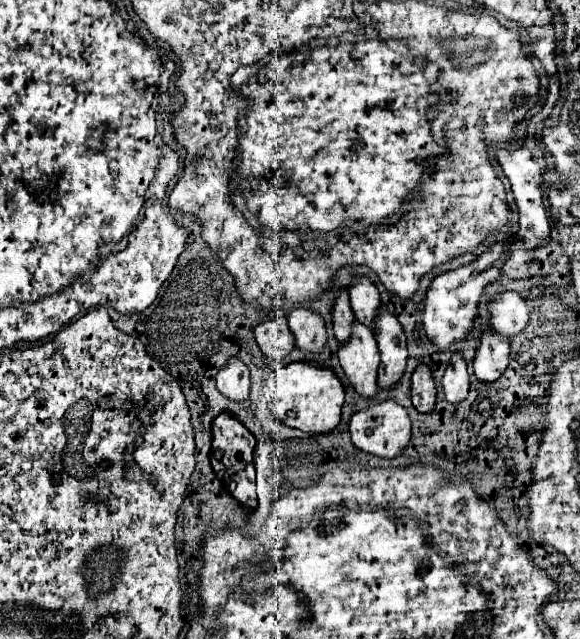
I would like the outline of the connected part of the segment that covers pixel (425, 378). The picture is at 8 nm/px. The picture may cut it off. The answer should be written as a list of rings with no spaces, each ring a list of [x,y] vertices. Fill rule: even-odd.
[[[420,363],[412,373],[412,405],[420,413],[432,411],[436,401],[436,383],[426,363]]]

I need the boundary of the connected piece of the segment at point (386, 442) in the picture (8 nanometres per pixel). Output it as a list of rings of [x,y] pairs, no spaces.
[[[386,399],[386,401],[380,401],[376,405],[370,405],[368,409],[356,411],[348,423],[354,447],[368,451],[368,453],[374,453],[374,455],[384,457],[384,459],[392,459],[392,457],[402,453],[402,449],[410,441],[410,427],[412,425],[410,425],[406,409],[402,405],[398,405],[394,399]]]

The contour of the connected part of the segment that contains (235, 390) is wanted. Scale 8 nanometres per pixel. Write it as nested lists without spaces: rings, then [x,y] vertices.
[[[230,357],[216,375],[216,387],[222,395],[244,401],[250,395],[250,369],[240,357]]]

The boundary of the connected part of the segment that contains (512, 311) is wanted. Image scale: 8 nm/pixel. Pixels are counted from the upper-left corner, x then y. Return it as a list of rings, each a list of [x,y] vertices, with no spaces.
[[[516,291],[496,293],[488,301],[488,311],[492,327],[510,339],[518,335],[528,323],[528,307]]]

